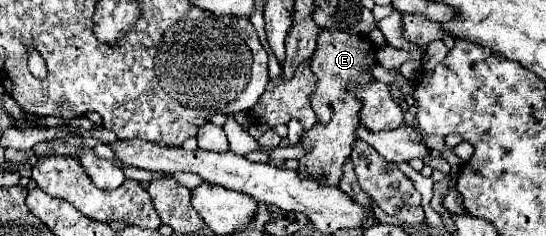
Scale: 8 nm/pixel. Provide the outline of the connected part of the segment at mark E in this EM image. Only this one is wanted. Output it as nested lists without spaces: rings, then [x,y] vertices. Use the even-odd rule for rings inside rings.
[[[322,31],[316,41],[316,53],[312,57],[312,73],[318,79],[316,91],[310,97],[310,107],[314,109],[318,123],[304,131],[300,145],[306,149],[306,155],[298,159],[298,177],[316,179],[320,185],[336,187],[342,177],[342,163],[352,151],[352,143],[356,139],[354,129],[360,125],[360,103],[348,91],[348,83],[368,83],[372,75],[368,67],[376,63],[376,47],[362,35],[348,35],[344,31]]]

